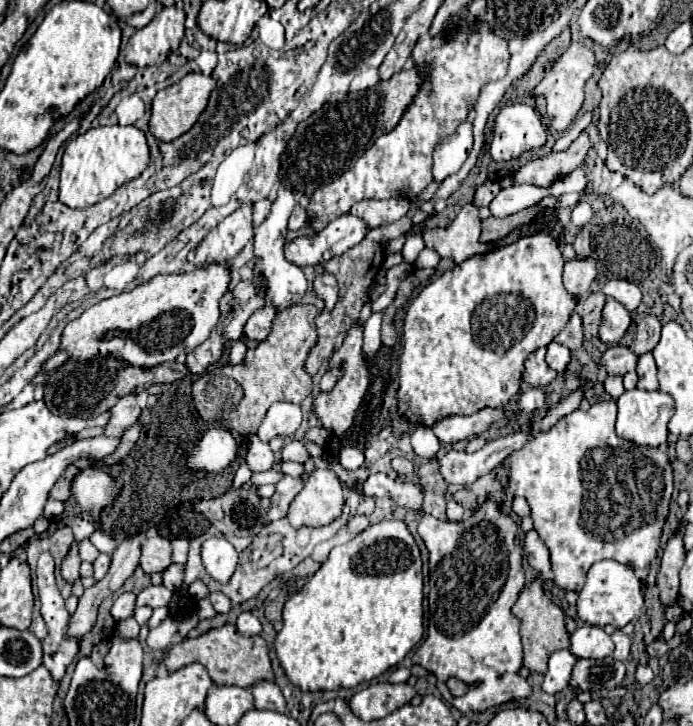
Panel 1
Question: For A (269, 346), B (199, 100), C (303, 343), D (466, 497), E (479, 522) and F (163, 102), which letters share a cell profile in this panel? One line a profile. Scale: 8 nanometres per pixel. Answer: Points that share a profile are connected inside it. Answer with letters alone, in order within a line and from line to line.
A C
B F
D
E

